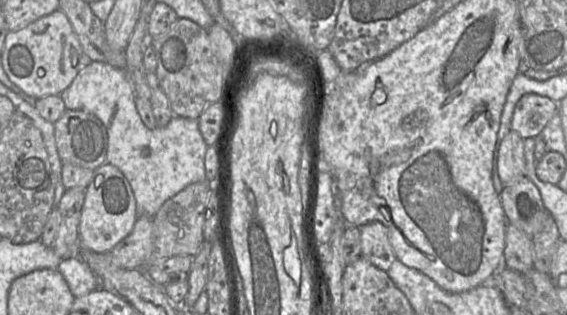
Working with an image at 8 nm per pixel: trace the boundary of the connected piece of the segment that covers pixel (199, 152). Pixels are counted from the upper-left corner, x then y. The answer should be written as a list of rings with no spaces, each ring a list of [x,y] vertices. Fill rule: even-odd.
[[[86,61],[72,83],[61,94],[66,109],[84,110],[96,116],[108,135],[106,162],[118,168],[129,182],[136,201],[138,217],[154,217],[162,204],[192,183],[206,180],[204,159],[207,149],[197,119],[175,116],[165,127],[148,129],[136,109],[135,98],[126,70],[104,62]]]

